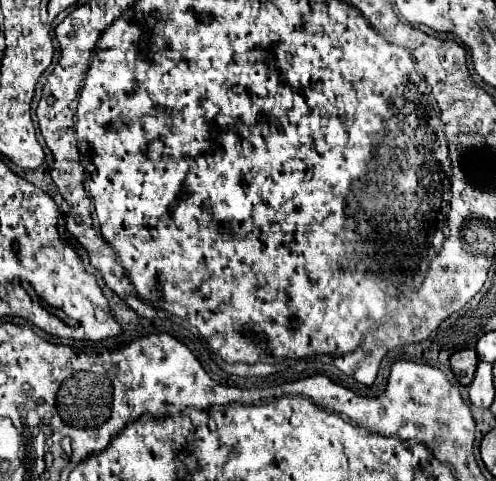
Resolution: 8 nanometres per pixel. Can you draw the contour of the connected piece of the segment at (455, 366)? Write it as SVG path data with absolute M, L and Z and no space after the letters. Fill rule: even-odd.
M461 349L451 357L451 369L461 385L471 385L477 369L477 351L475 349Z

